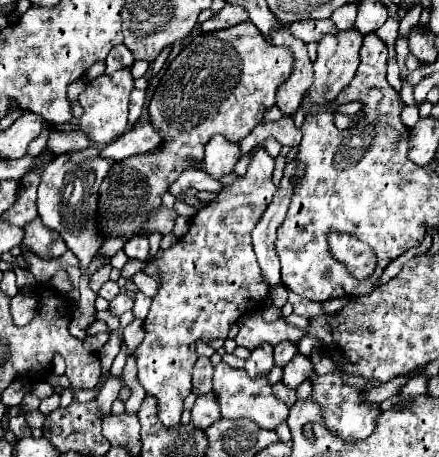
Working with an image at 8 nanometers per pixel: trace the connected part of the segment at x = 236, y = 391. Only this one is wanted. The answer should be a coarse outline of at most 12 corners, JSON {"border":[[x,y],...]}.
{"border":[[215,365],[221,417],[275,429],[289,407],[267,375]]}

